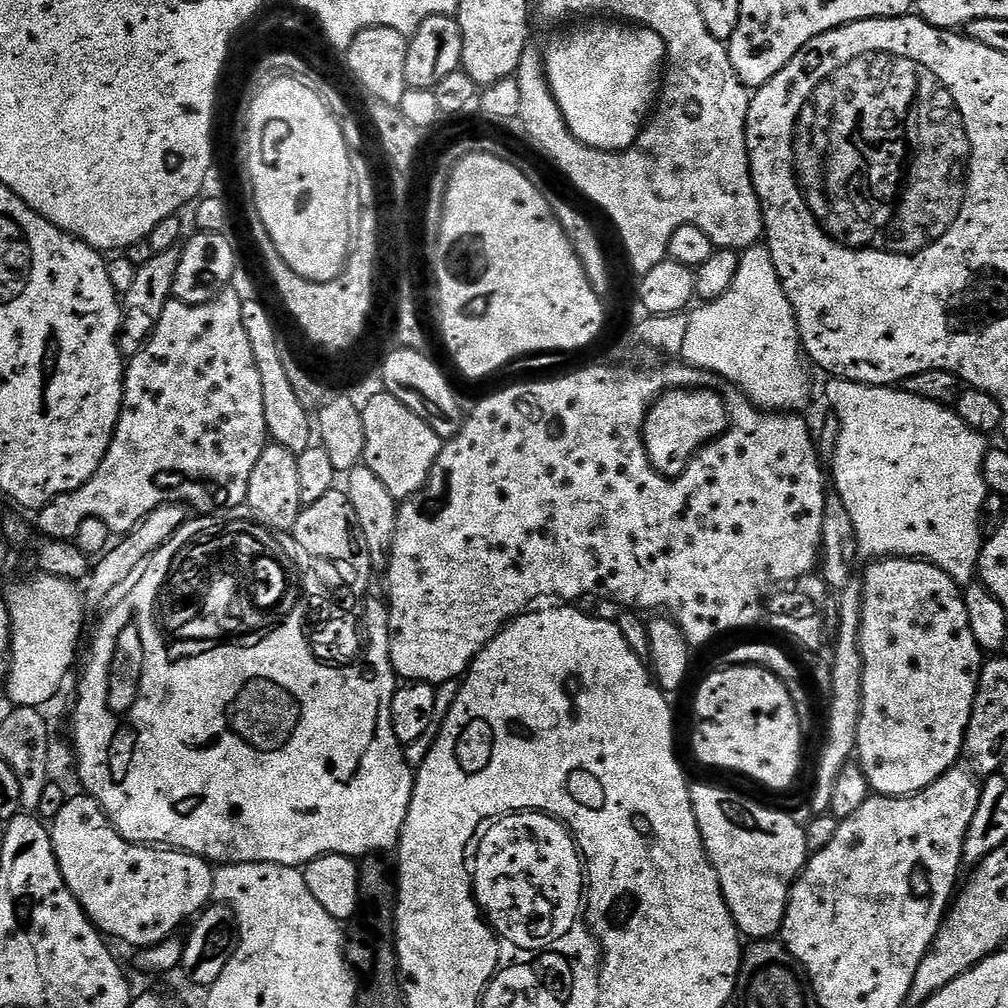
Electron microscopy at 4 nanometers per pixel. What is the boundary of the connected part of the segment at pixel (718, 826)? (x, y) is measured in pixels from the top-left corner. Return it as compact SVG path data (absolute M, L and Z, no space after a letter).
M712 784L691 785L694 818L702 834L704 849L708 852L710 862L720 879L724 901L728 904L730 914L741 937L752 942L768 942L781 935L784 915L788 909L788 899L797 876L804 870L810 859L806 834L802 824L792 816L779 812L776 808L767 808L748 796L739 796L728 788L715 788Z

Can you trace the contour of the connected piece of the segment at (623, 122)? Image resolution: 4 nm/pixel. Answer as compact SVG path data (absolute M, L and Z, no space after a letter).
M612 22L616 24L592 24L589 28L572 28L561 36L556 36L548 44L548 49L543 49L544 77L548 79L550 90L558 102L558 110L562 110L562 118L566 118L566 126L574 134L574 138L581 140L587 148L596 148L600 152L623 152L625 148L631 148L636 143L641 132L644 131L650 117L654 112L654 105L658 100L658 93L662 88L662 77L666 72L666 53L664 43L654 30L643 26L633 26L631 23Z

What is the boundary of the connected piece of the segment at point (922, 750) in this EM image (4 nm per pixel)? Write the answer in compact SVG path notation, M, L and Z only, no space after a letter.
M880 558L865 570L862 575L862 610L860 611L860 649L864 673L862 674L862 714L858 722L858 738L855 755L868 779L871 791L878 796L912 796L930 786L942 775L949 772L964 752L964 735L972 717L972 707L976 697L976 683L980 677L982 651L975 641L974 631L970 628L966 606L961 589L945 574L941 568L928 563L923 558Z

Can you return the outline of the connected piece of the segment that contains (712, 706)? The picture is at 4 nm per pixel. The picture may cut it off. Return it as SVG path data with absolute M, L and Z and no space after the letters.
M727 666L721 672L712 672L700 684L700 689L696 692L696 729L692 732L692 748L696 751L696 756L708 768L725 768L728 772L741 772L744 776L749 776L752 780L757 780L760 784L765 784L768 788L788 788L796 780L796 775L800 772L800 759L804 756L805 733L800 730L800 719L794 710L794 702L788 693L788 685L783 680L779 680L772 672L767 672L765 668L754 668L751 666Z

